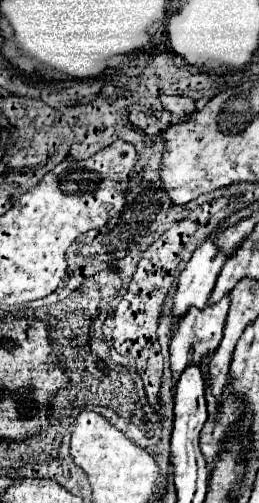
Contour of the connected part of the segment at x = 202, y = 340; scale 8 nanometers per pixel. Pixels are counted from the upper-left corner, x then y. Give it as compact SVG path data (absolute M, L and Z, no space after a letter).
M224 297L220 303L216 305L206 305L206 309L202 311L188 311L188 315L184 315L178 321L178 327L172 335L172 343L170 343L170 369L172 369L172 395L176 393L176 379L180 379L180 375L184 373L184 369L192 363L202 363L208 355L212 355L222 339L222 329L224 329L224 319L228 313L228 303L230 299Z

